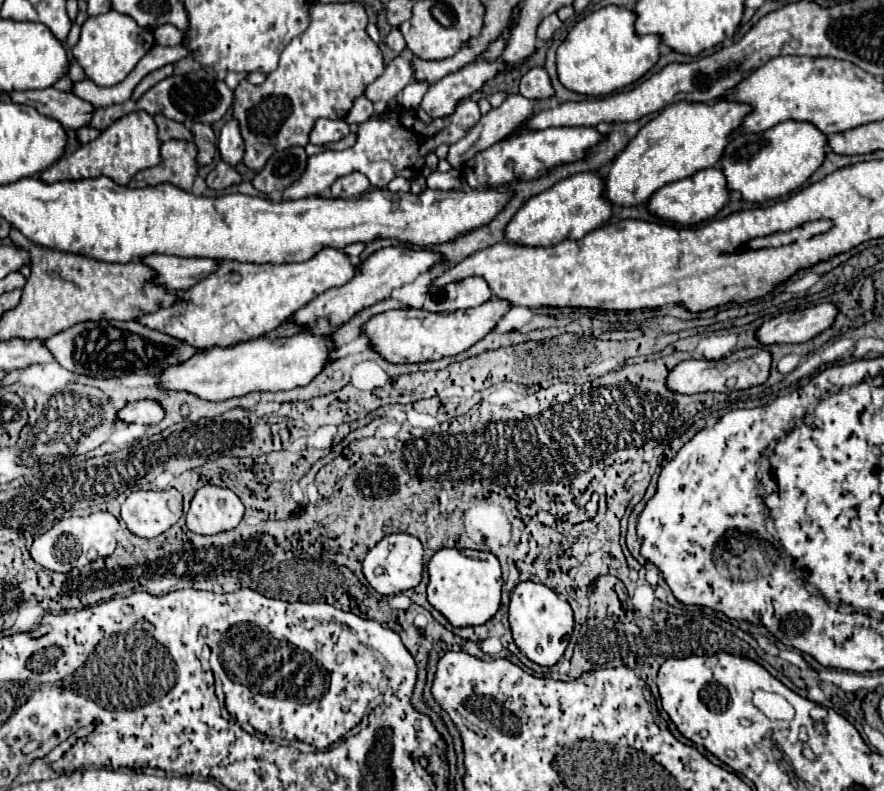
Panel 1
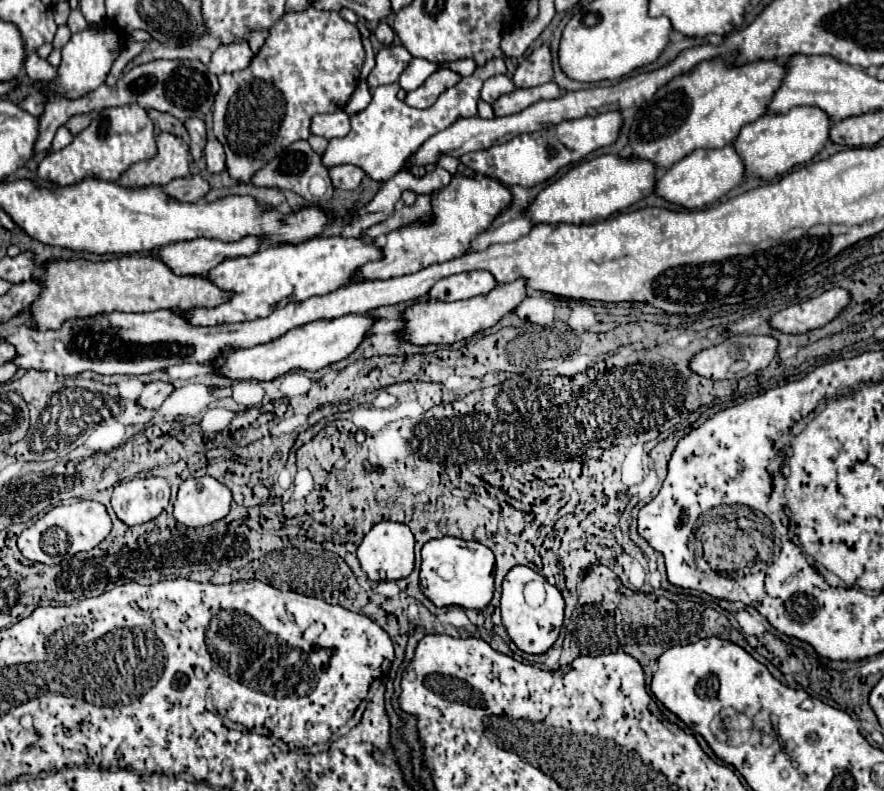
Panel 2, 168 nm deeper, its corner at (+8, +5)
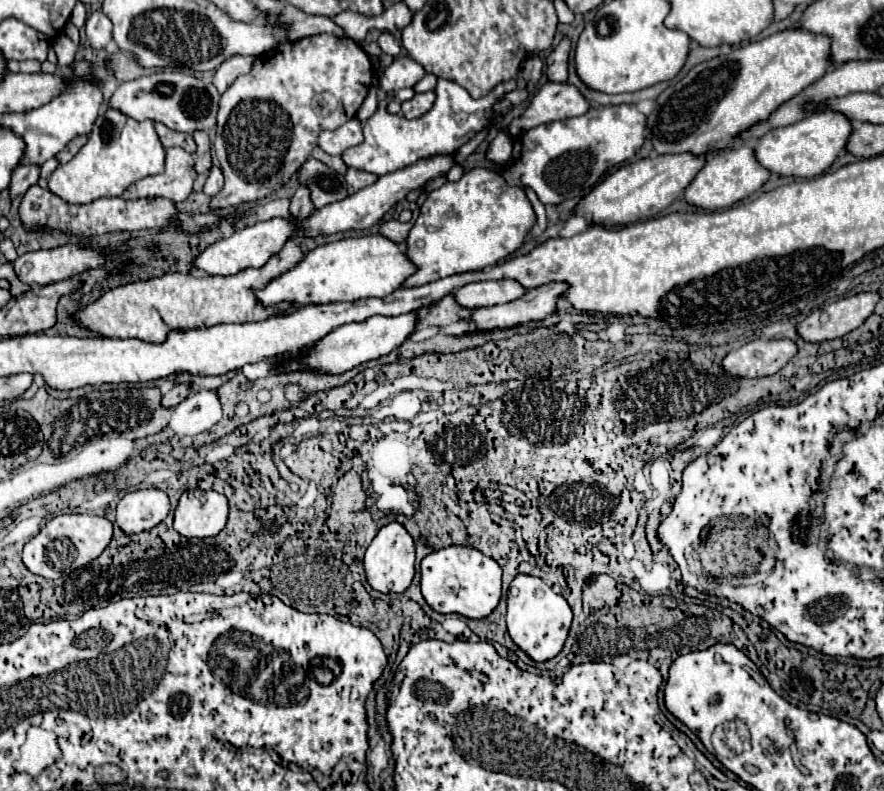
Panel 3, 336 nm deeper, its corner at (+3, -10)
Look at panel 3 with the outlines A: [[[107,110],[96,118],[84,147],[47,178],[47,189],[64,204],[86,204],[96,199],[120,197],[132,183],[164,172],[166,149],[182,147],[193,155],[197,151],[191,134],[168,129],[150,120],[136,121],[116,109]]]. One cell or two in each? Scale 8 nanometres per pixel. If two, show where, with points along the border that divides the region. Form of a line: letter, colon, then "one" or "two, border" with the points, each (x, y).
A: two, border (155, 122), (155, 132), (165, 149)

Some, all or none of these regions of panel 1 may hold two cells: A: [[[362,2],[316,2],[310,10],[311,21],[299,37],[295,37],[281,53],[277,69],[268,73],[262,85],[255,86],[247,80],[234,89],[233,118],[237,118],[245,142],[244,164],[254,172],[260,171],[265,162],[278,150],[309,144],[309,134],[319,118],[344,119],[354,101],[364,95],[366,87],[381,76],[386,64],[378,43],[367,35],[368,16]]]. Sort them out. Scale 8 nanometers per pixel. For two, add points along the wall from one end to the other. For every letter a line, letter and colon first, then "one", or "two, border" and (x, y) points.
A: one

